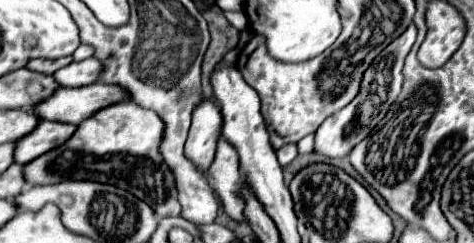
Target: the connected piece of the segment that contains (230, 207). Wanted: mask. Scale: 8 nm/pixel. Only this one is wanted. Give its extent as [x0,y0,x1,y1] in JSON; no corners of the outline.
[211,138,243,220]

